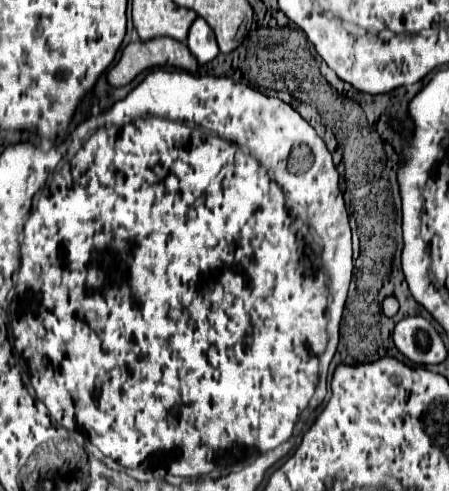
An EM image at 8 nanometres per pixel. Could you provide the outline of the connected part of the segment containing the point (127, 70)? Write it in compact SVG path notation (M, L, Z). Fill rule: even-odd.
M153 38L149 42L127 44L121 52L119 62L109 70L107 80L111 86L125 86L139 72L163 66L173 66L187 72L197 72L199 68L187 44L177 42L173 38Z

